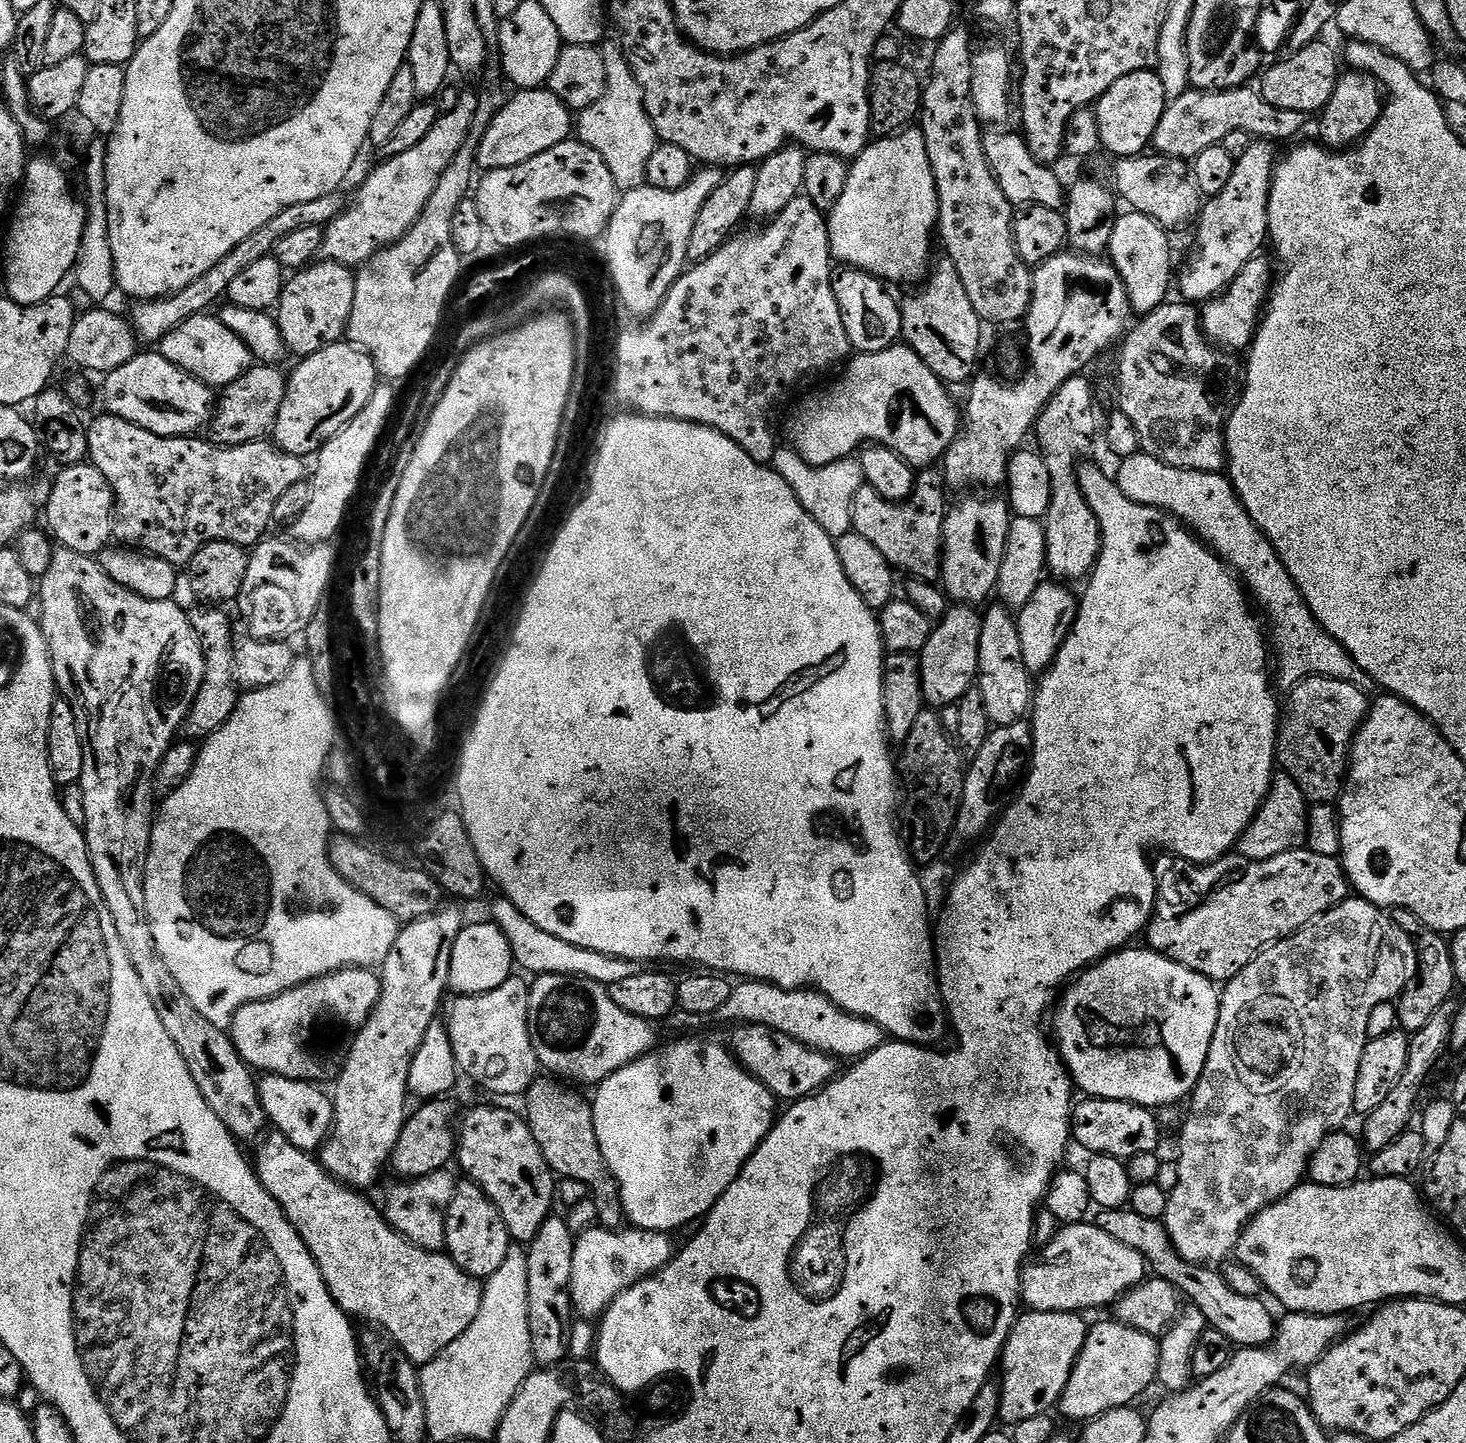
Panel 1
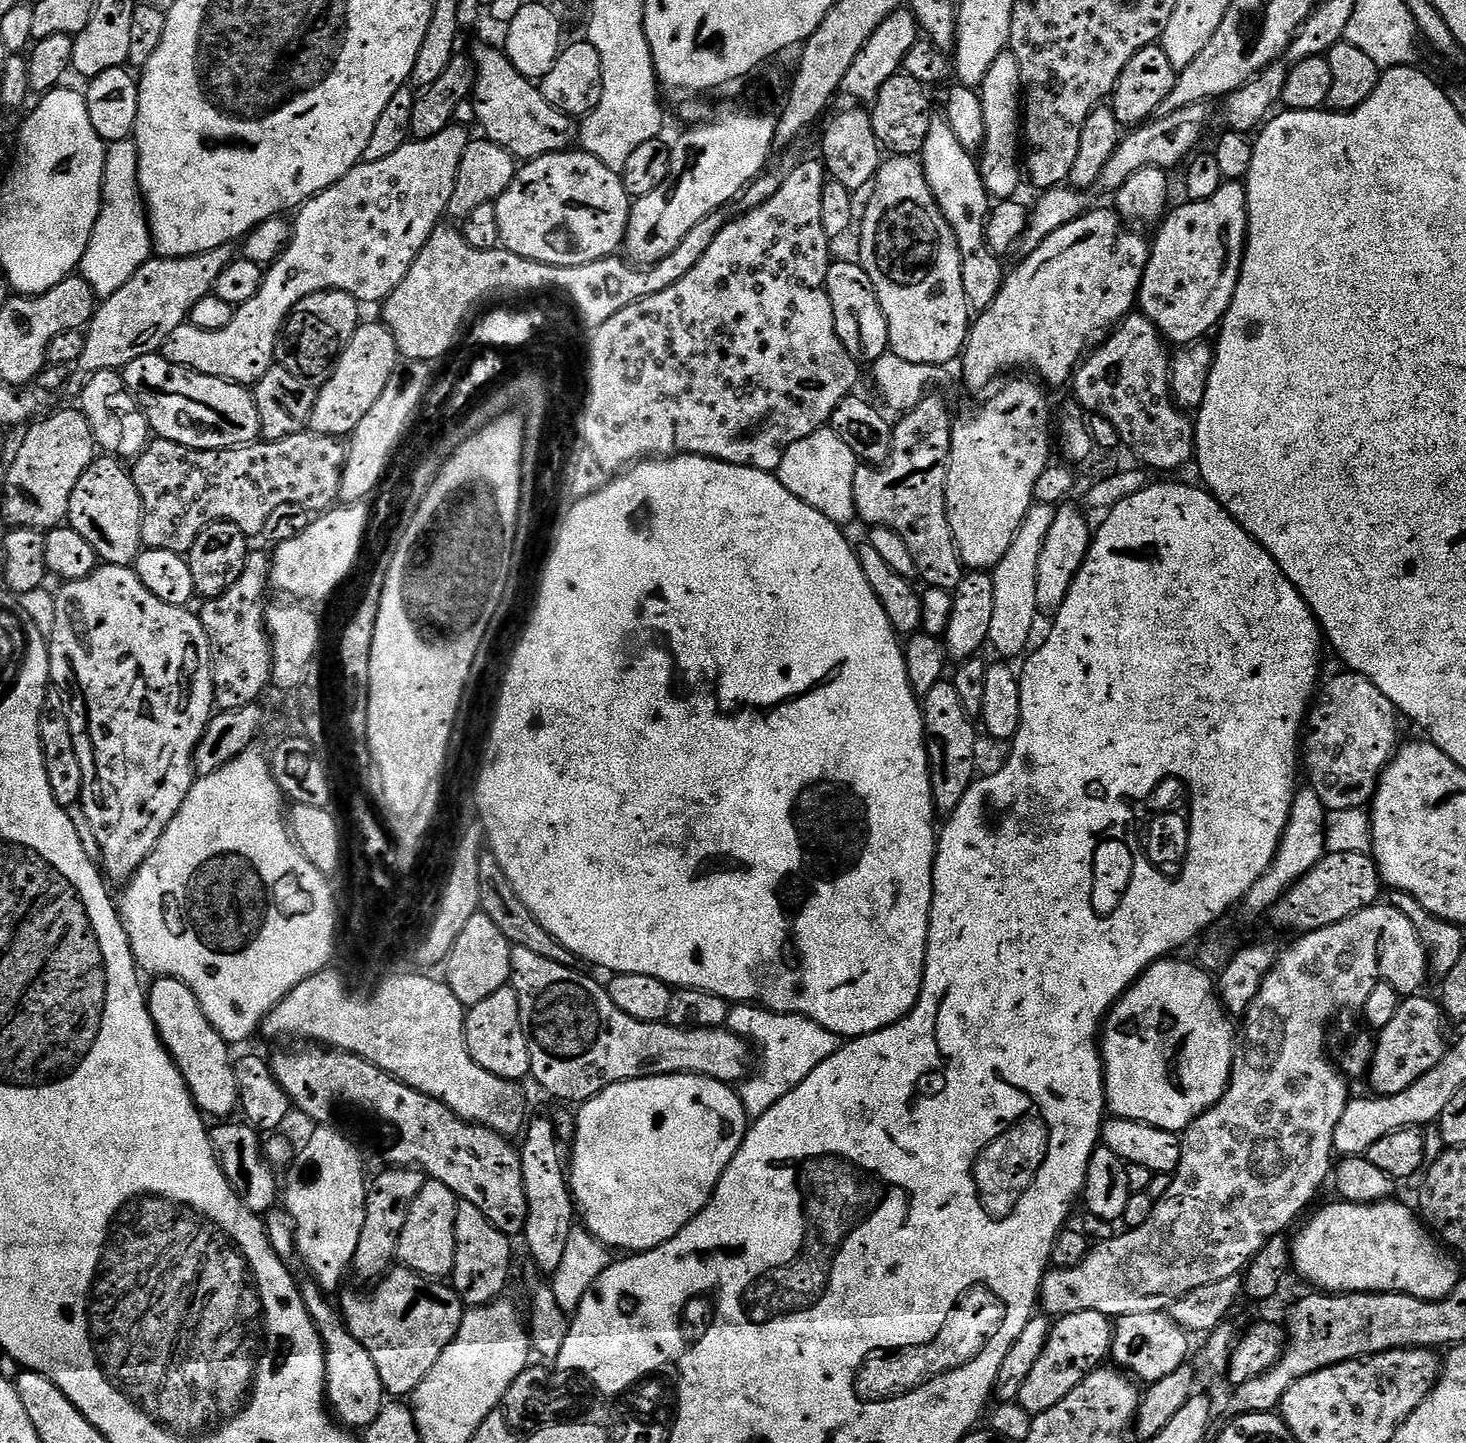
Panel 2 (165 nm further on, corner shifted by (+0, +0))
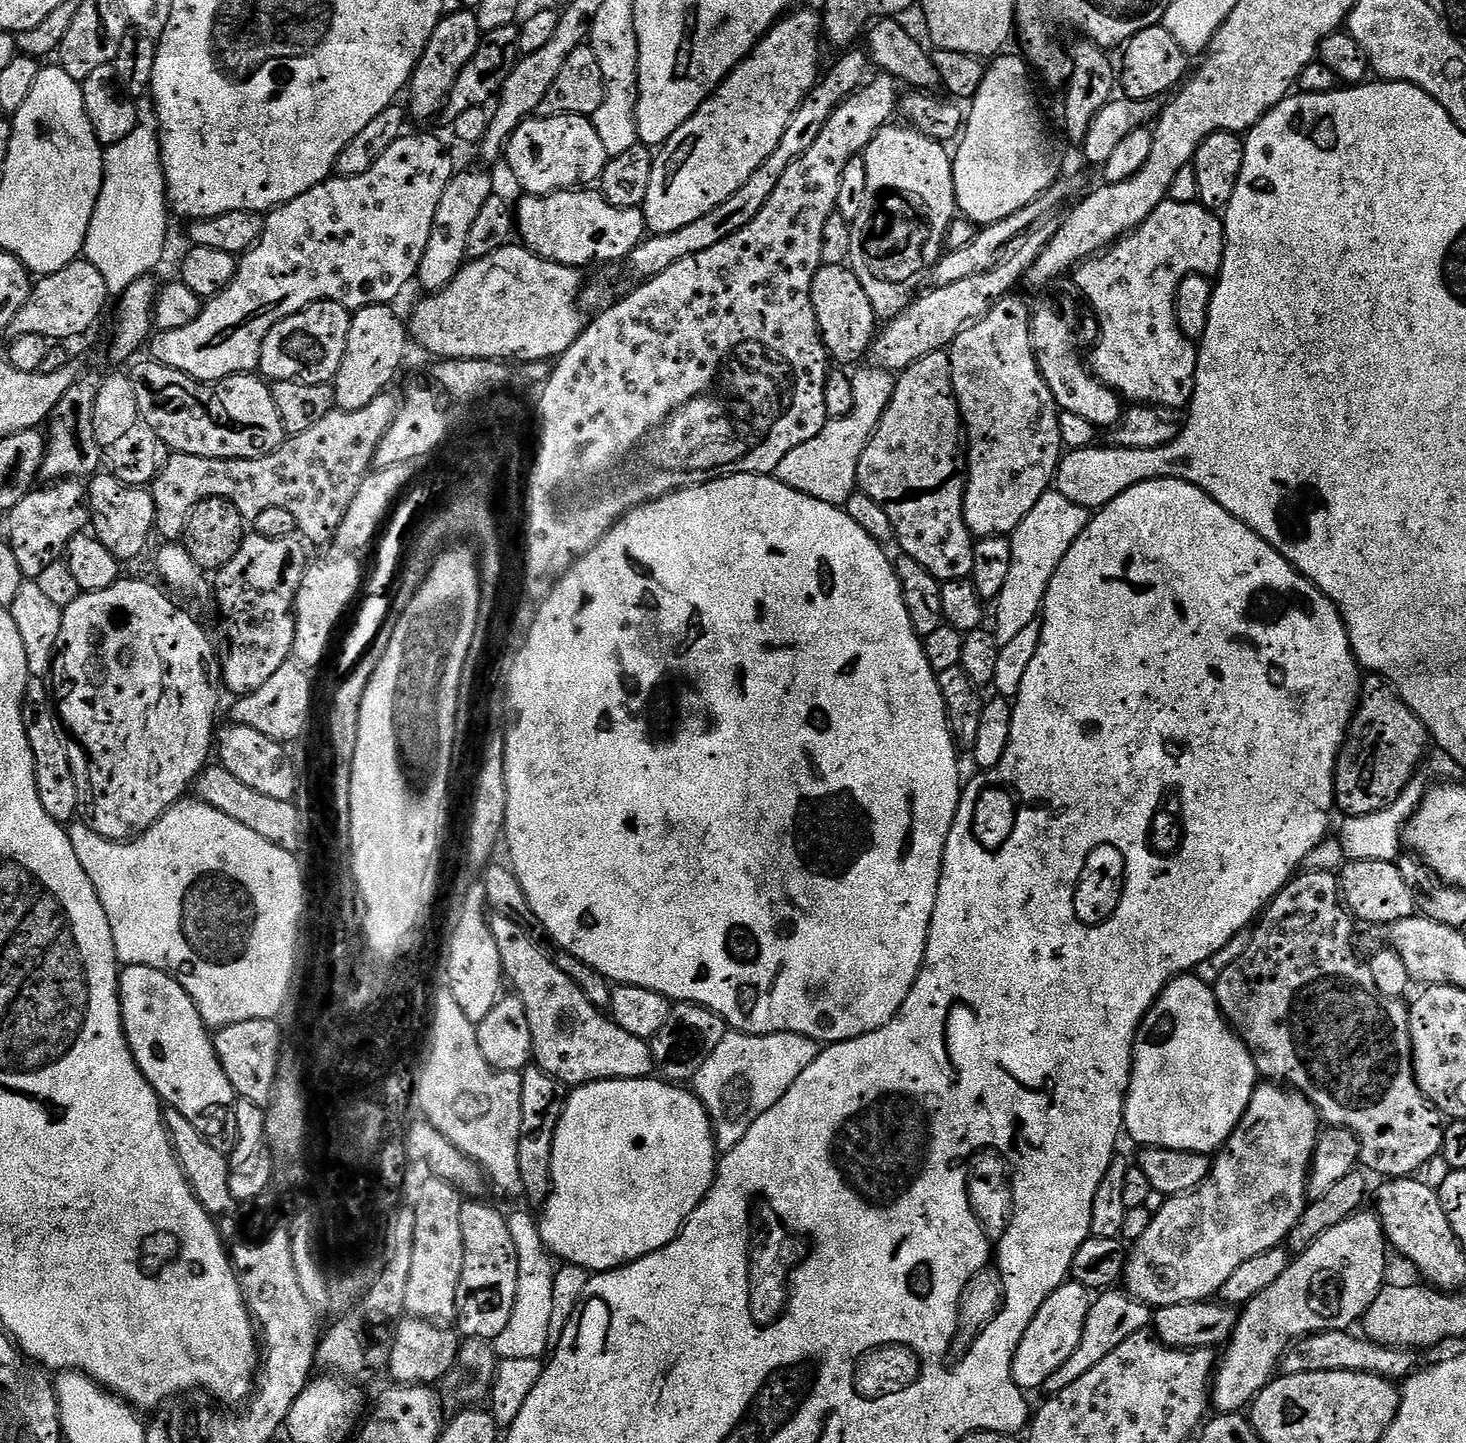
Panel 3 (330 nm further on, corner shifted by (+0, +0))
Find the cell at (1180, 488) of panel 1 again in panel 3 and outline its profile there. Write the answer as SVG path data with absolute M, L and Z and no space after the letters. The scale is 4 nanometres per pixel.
M1049 490L1042 494L1042 498L1038 498L1034 510L1030 510L1030 514L1018 522L1010 537L1010 575L1006 577L1006 586L1002 586L1002 594L998 594L994 601L994 631L1000 645L1014 642L1014 638L1018 638L1018 634L1022 634L1027 625L1037 623L1050 578L1054 578L1054 570L1058 570L1062 558L1066 558L1066 550L1070 550L1082 530L1086 530L1089 519L1089 509L1078 506L1078 502L1070 502L1070 498L1061 492Z

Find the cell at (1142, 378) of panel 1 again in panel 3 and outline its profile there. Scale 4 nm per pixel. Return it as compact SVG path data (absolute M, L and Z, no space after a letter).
M1060 292L1057 296L1048 296L1037 308L1033 307L1030 312L1030 323L1032 326L1032 345L1036 360L1040 363L1040 373L1046 378L1046 386L1056 399L1056 405L1061 412L1079 414L1086 418L1098 430L1111 430L1120 423L1122 419L1122 397L1114 388L1096 379L1095 375L1087 367L1080 365L1080 340L1076 337L1076 300L1068 292Z

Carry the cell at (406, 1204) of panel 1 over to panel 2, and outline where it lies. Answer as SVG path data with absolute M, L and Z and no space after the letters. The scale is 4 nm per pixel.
M425 1179L422 1190L410 1201L410 1210L406 1214L406 1226L398 1238L396 1260L403 1267L419 1276L443 1281L451 1277L454 1270L454 1218L458 1218L460 1200L442 1182Z

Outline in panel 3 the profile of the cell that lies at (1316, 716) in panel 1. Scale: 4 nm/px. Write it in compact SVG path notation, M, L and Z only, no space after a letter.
M1380 678L1365 679L1356 714L1336 759L1335 807L1341 808L1344 816L1361 816L1393 804L1421 767L1429 748L1426 726L1396 695L1396 689Z

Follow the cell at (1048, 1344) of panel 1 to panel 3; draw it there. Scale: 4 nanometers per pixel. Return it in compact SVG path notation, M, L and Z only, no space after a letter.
M1118 1290L1101 1291L1092 1300L1090 1310L1086 1314L1086 1324L1082 1330L1082 1340L1078 1342L1078 1348L1074 1350L1074 1354L1070 1354L1070 1358L1066 1358L1066 1362L1062 1362L1062 1366L1058 1366L1058 1370L1054 1370L1054 1374L1050 1374L1050 1378L1046 1378L1043 1386L1045 1393L1051 1394L1066 1390L1066 1386L1078 1382L1078 1378L1082 1378L1082 1374L1086 1374L1086 1370L1098 1366L1098 1362L1102 1362L1102 1358L1106 1358L1106 1354L1113 1352L1116 1347L1122 1346L1122 1342L1126 1342L1126 1338L1130 1338L1130 1334L1145 1331L1153 1323L1154 1312L1149 1305L1129 1296L1127 1291L1116 1291Z

